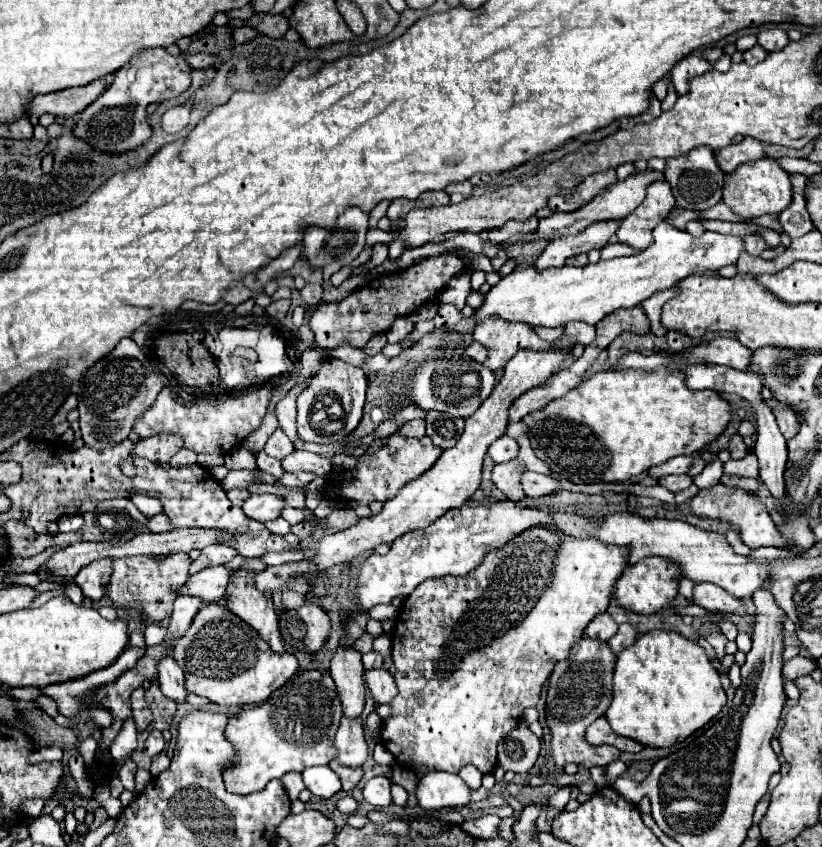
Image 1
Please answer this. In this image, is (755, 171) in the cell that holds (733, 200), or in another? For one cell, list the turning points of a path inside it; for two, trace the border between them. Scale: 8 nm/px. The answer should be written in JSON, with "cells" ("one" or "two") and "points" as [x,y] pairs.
{"cells":"one","points":[[739,177]]}

